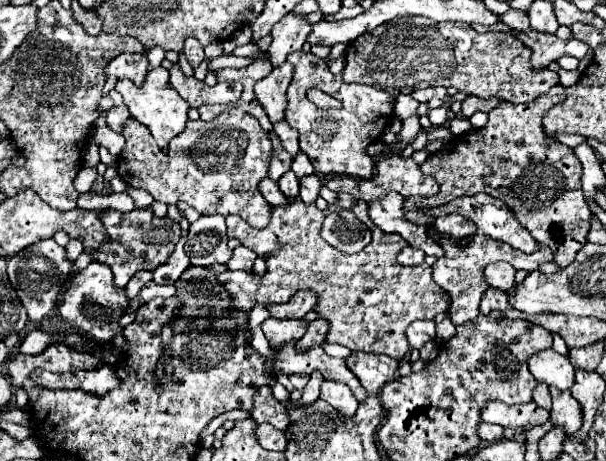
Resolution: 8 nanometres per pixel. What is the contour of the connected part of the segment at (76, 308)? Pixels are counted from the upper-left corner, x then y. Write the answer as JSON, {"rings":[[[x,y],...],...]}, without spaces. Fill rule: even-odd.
{"rings":[[[94,260],[94,262],[90,262],[88,268],[74,274],[72,286],[66,290],[66,294],[58,306],[58,312],[64,318],[64,322],[68,322],[70,326],[84,332],[88,338],[102,342],[102,344],[112,342],[116,336],[120,336],[124,332],[124,328],[120,326],[120,318],[124,316],[124,312],[128,308],[126,288],[116,288],[112,284],[112,280],[114,280],[112,270],[106,264]]]}

